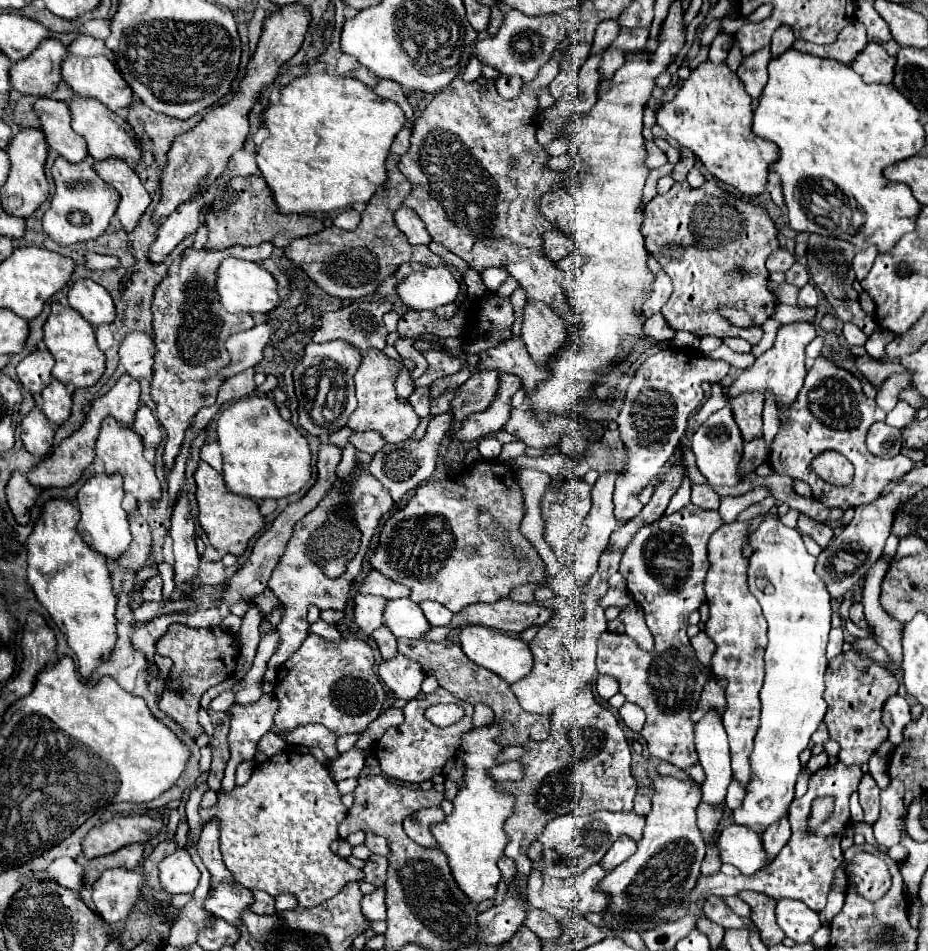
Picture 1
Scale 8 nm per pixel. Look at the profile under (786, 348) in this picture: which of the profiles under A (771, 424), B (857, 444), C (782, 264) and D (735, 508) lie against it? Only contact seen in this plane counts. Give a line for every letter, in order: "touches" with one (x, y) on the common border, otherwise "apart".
A: touches (776, 408)
B: touches (794, 400)
C: apart
D: apart

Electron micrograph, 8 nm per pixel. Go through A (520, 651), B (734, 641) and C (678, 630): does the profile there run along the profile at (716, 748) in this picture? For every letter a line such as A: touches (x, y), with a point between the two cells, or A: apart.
A: apart
B: touches (728, 745)
C: touches (693, 742)

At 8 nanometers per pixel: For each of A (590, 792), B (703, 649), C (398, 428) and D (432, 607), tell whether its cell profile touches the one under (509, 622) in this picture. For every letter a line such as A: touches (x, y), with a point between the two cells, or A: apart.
A: touches (547, 621)
B: apart
C: apart
D: touches (446, 625)

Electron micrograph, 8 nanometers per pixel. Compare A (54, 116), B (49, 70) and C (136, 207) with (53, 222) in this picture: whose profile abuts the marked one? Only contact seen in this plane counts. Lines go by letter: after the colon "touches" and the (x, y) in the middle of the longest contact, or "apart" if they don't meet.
A: touches (71, 161)
B: apart
C: touches (107, 183)

